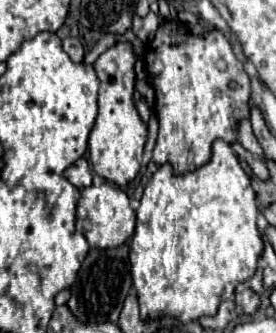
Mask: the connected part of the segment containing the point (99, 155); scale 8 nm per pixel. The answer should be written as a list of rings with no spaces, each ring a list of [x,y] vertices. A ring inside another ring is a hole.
[[[117,42],[115,46],[107,48],[93,64],[99,78],[99,114],[89,134],[89,160],[101,178],[117,186],[123,186],[137,176],[141,168],[143,148],[147,142],[147,122],[141,120],[133,104],[133,62],[135,54],[131,46],[125,42]]]

